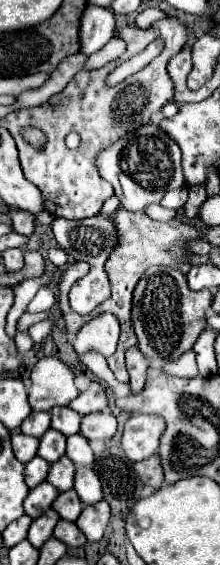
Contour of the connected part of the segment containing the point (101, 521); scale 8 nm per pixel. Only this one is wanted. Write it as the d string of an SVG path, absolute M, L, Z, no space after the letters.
M98 501L94 505L86 505L76 519L76 525L86 535L88 541L100 541L104 537L104 529L110 519L110 507L108 501Z

